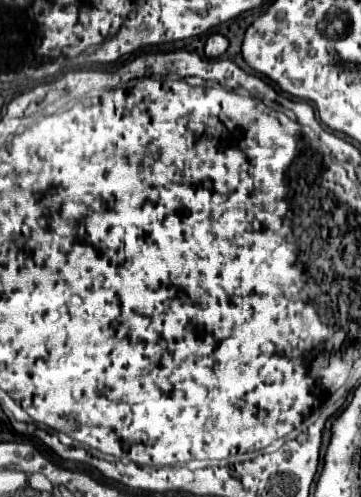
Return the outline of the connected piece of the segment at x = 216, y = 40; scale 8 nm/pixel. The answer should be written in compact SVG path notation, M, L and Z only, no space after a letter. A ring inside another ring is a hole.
M212 33L206 41L206 47L204 47L204 53L208 59L218 59L224 55L224 51L228 49L228 39L220 33Z

